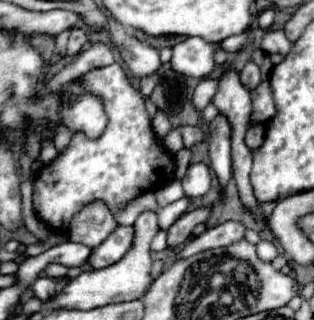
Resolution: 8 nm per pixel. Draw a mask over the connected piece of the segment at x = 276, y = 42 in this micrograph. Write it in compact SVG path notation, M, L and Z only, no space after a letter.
M267 30L267 32L263 34L263 40L261 40L261 50L267 52L267 54L279 52L279 54L287 56L289 50L291 50L291 46L293 46L293 44L285 38L283 30Z

